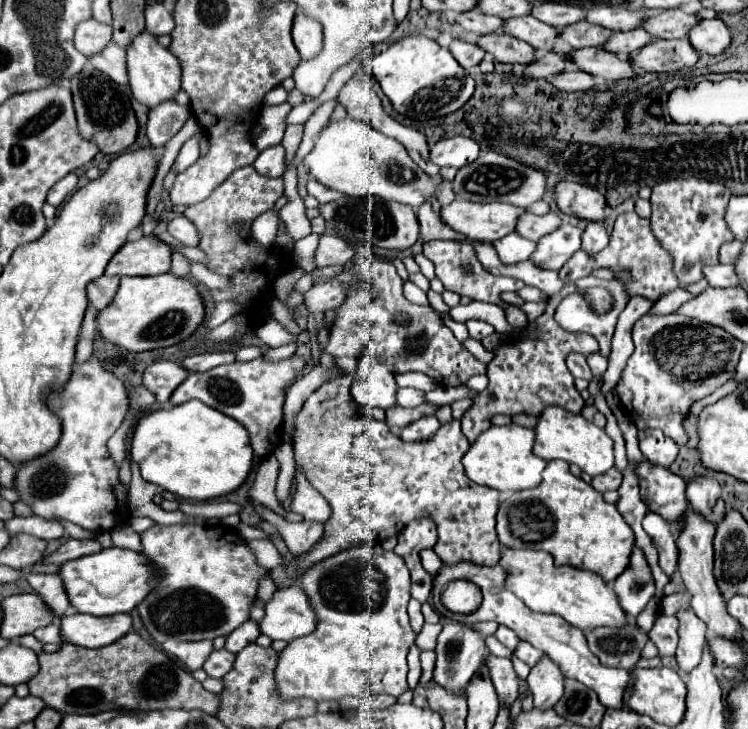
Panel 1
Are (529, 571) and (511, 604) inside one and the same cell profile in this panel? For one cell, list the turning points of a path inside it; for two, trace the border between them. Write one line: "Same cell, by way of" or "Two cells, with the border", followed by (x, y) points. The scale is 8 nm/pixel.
Two cells, with the border (499, 564), (508, 573), (506, 588), (510, 588), (531, 611), (559, 615), (567, 623), (570, 623), (573, 627), (578, 627), (584, 632)

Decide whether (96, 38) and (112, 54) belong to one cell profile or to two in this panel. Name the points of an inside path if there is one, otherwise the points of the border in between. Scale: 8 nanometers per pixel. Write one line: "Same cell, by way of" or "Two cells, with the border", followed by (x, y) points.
Two cells, with the border (89, 58), (91, 55), (97, 54), (100, 50), (103, 50), (112, 40)

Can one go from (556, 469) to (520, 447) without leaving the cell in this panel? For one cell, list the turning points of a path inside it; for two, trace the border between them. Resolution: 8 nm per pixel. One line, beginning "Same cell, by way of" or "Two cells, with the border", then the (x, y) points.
Two cells, with the border (505, 495), (525, 489), (532, 489), (539, 485), (540, 480), (542, 480), (543, 471), (547, 466), (547, 461)

